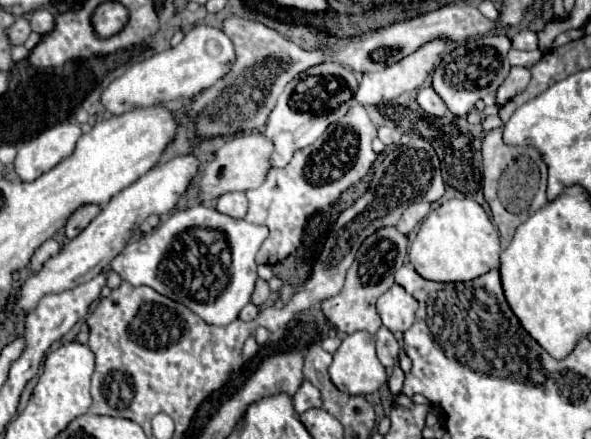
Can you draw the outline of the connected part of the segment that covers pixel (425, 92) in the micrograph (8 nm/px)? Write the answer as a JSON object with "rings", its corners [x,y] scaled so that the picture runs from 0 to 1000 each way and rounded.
{"rings":[[[712,198],[706,212],[706,235],[712,239],[716,253],[750,267],[756,253],[756,239],[750,235],[750,226],[739,216],[739,207],[733,198]]]}

